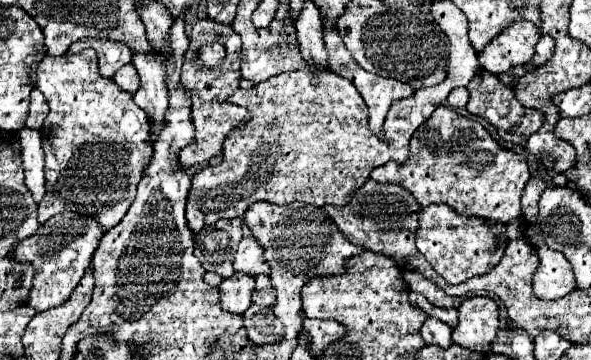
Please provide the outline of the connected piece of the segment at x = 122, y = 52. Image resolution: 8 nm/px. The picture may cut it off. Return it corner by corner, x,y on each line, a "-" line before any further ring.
85,38
75,44
71,44
69,52
77,54
85,48
93,48
99,58
99,74
105,78
113,78
113,74
123,68
127,62
131,62
131,50
123,42
113,42
113,40
101,40
101,38

